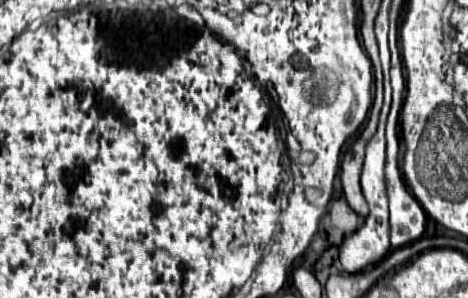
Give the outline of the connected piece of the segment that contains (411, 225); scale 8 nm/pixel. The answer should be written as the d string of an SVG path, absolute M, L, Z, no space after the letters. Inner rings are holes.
M391 67L391 87L392 102L386 124L386 161L385 161L385 185L387 185L387 199L389 199L389 237L391 237L391 245L393 249L399 249L401 245L413 243L421 237L421 233L425 231L425 211L423 207L417 203L417 199L407 191L401 171L399 171L399 137L397 132L399 112L403 105L403 93L405 93L405 81L403 81L403 69L393 69Z

